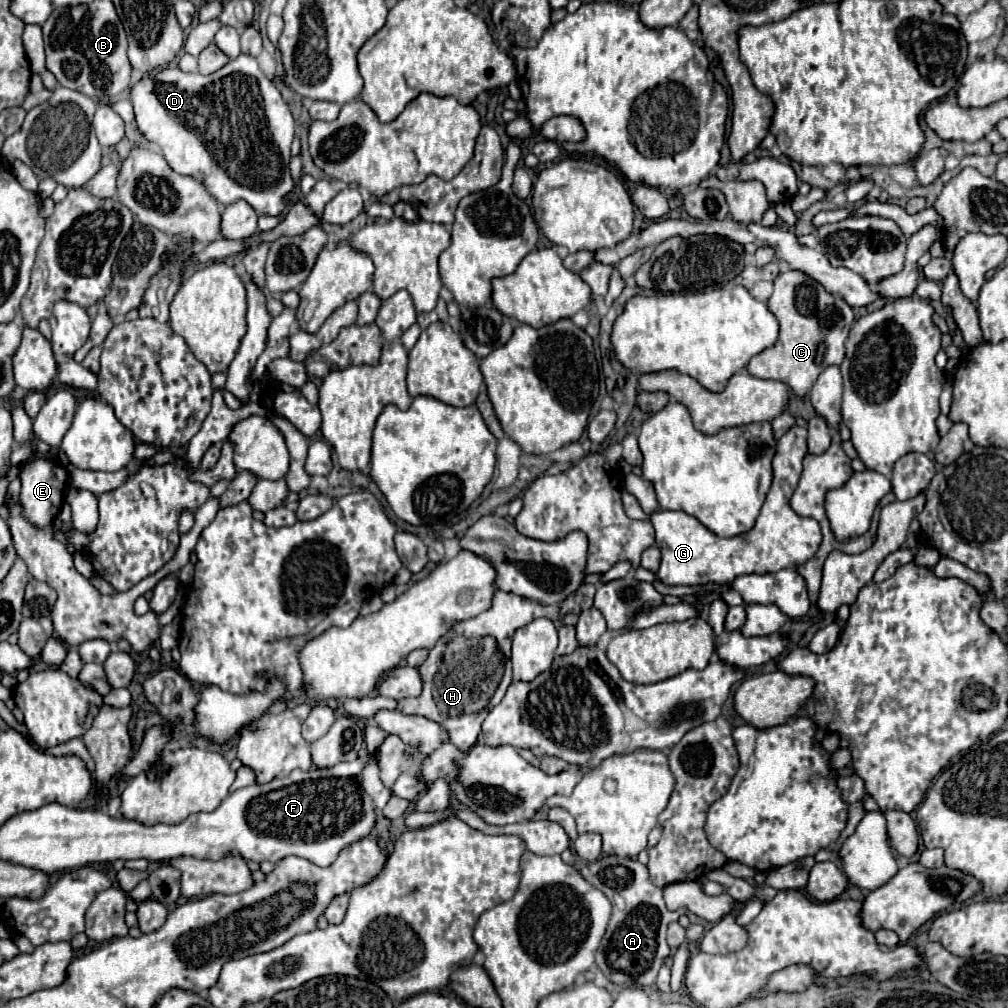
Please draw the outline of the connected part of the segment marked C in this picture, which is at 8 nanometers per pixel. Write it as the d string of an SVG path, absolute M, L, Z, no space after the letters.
M789 270L775 278L775 292L769 298L767 308L779 320L779 338L771 348L753 356L745 368L757 378L783 380L797 396L803 396L827 366L839 366L843 362L843 344L855 318L853 308L801 270Z

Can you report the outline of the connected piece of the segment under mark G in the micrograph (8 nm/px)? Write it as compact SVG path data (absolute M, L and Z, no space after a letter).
M791 426L789 432L777 442L777 452L773 456L773 484L763 502L761 514L755 526L747 534L737 534L731 538L721 538L707 530L697 518L687 512L657 510L649 516L655 528L657 542L661 550L661 568L657 572L659 580L667 586L679 584L725 584L733 582L743 574L767 574L779 572L783 568L795 568L815 556L821 544L821 528L817 520L803 518L793 512L789 498L797 486L801 474L801 462L807 454L807 428Z

